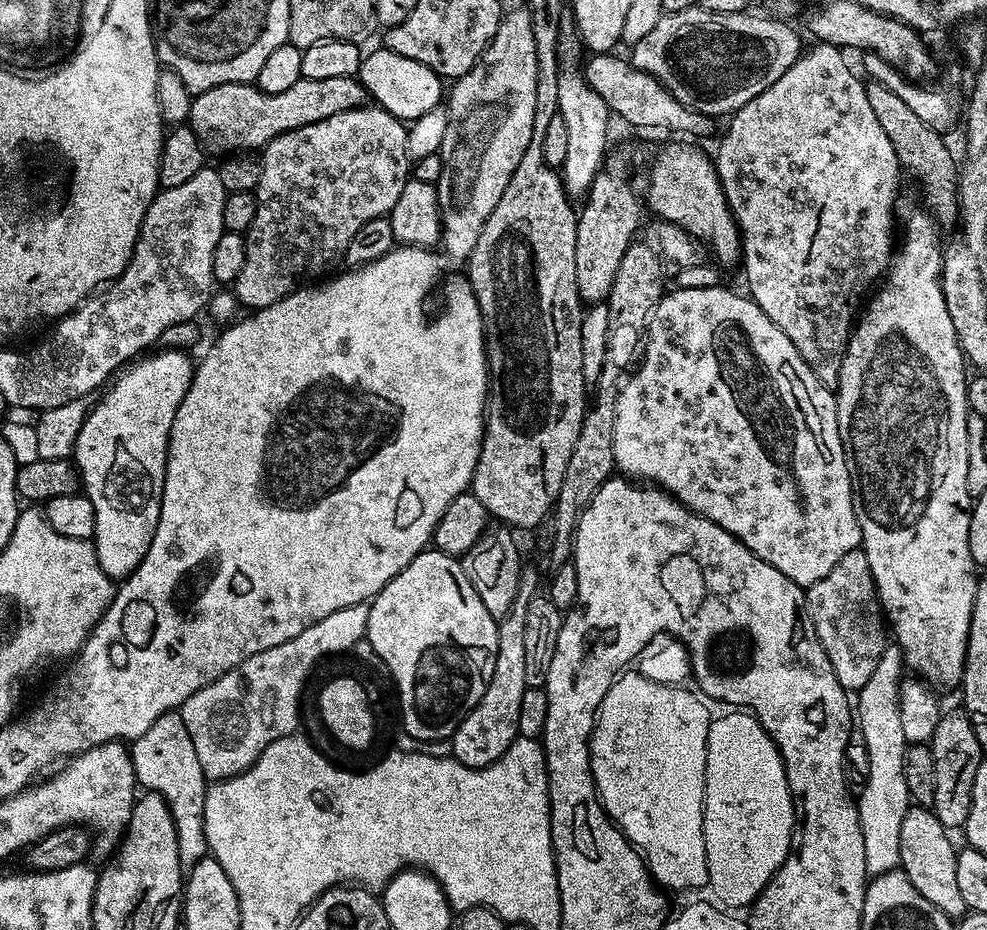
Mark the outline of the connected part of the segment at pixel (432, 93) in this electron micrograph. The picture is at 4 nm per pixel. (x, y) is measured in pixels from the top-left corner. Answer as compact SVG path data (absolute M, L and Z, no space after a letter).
M377 46L369 56L367 53L361 59L358 78L364 83L369 97L379 107L405 122L422 118L426 110L434 110L442 100L441 77L434 70L430 70L430 66L414 62L414 58L402 58L402 54L394 54L394 50L383 46Z

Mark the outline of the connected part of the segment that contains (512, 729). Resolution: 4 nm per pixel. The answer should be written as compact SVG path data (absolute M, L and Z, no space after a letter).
M525 567L518 578L518 594L514 606L510 606L503 620L496 625L498 630L498 654L494 658L494 674L486 686L486 694L462 718L456 733L450 738L451 755L458 762L471 768L485 768L500 760L502 754L518 739L518 706L522 694L528 689L526 682L526 609L538 595L540 576L534 569Z

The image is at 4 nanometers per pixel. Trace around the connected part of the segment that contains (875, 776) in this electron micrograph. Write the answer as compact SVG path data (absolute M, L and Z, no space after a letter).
M885 647L874 674L854 696L854 716L858 721L859 739L870 754L870 774L866 786L858 794L862 846L866 846L866 870L869 877L891 872L900 863L902 818L906 818L910 797L906 790L906 774L902 774L904 750L908 739L902 734L902 714L898 714L898 686L905 675L906 665L900 649Z

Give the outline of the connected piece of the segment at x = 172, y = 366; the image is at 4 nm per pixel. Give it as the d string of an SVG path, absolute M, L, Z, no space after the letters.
M156 350L135 362L129 363L103 389L104 397L97 399L93 403L92 411L86 417L81 432L77 436L76 447L74 451L74 463L79 469L79 479L82 481L82 491L85 496L94 502L94 518L96 519L96 535L94 543L96 546L96 557L102 566L102 570L107 576L113 578L127 578L135 568L146 558L146 550L150 550L150 542L154 542L154 534L158 530L160 521L160 511L162 510L162 494L164 493L164 479L166 478L166 466L168 465L168 435L174 426L174 414L178 414L178 406L182 398L186 398L186 390L192 381L194 371L194 360L191 360L187 351L161 351Z

